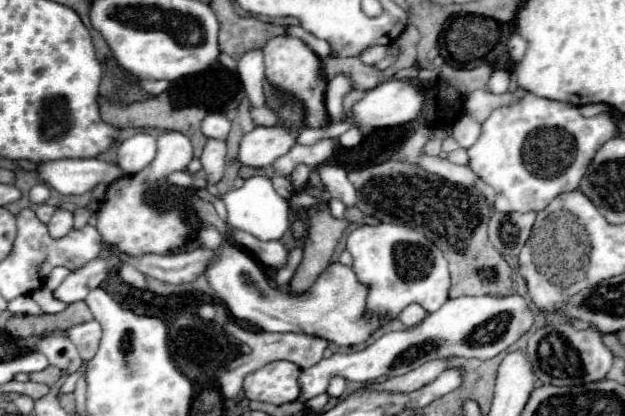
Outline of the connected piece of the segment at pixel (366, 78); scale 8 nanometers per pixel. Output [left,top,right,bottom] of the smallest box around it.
[322,57,382,89]

